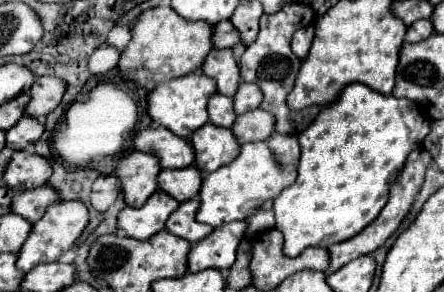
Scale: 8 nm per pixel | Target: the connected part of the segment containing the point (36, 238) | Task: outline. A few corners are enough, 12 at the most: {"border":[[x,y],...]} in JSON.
{"border":[[80,200],[56,202],[32,226],[18,268],[56,262],[90,222]]}

